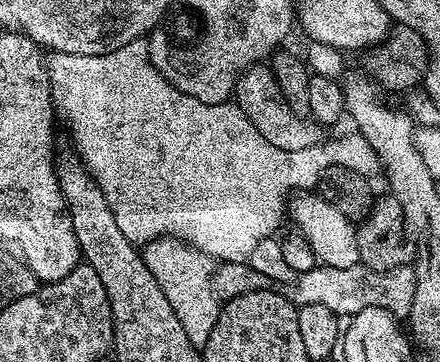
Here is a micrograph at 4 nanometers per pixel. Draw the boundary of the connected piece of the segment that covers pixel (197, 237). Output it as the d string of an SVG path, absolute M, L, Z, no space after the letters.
M144 37L118 47L113 53L102 55L52 53L47 58L46 64L52 88L52 103L59 120L61 117L62 120L68 121L68 133L72 136L71 148L76 150L82 163L88 169L88 174L98 183L102 195L106 195L106 203L110 203L110 211L114 211L114 219L118 222L122 235L126 235L126 239L130 239L140 247L147 245L150 241L156 241L159 237L178 237L181 241L187 241L195 249L201 249L203 253L217 262L247 263L254 247L258 247L262 239L273 236L277 232L275 229L283 223L284 219L286 221L286 210L289 208L293 194L305 187L315 186L323 178L327 169L332 168L333 165L346 167L350 171L358 171L358 175L366 178L371 178L372 173L381 172L380 161L376 158L374 147L370 147L370 143L366 143L362 134L355 131L349 131L345 137L340 137L337 141L325 140L323 144L306 147L306 151L282 151L282 147L270 147L268 140L262 139L258 127L254 127L254 123L246 119L246 115L235 103L207 105L190 95L176 92L176 88L154 67L150 59L147 40Z

